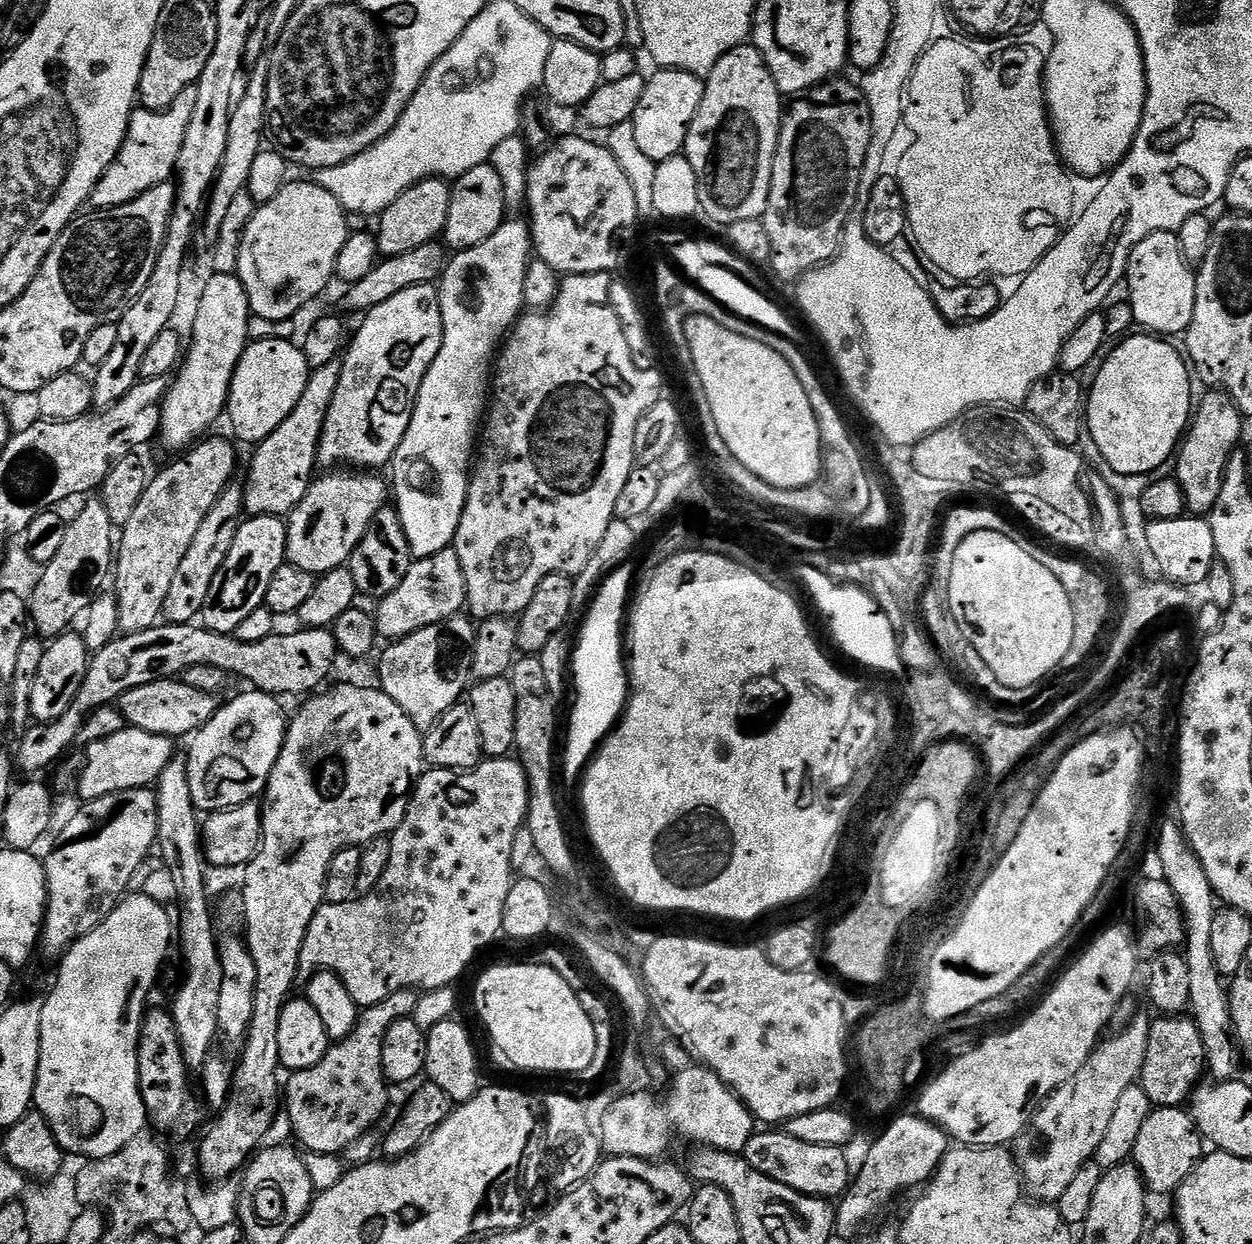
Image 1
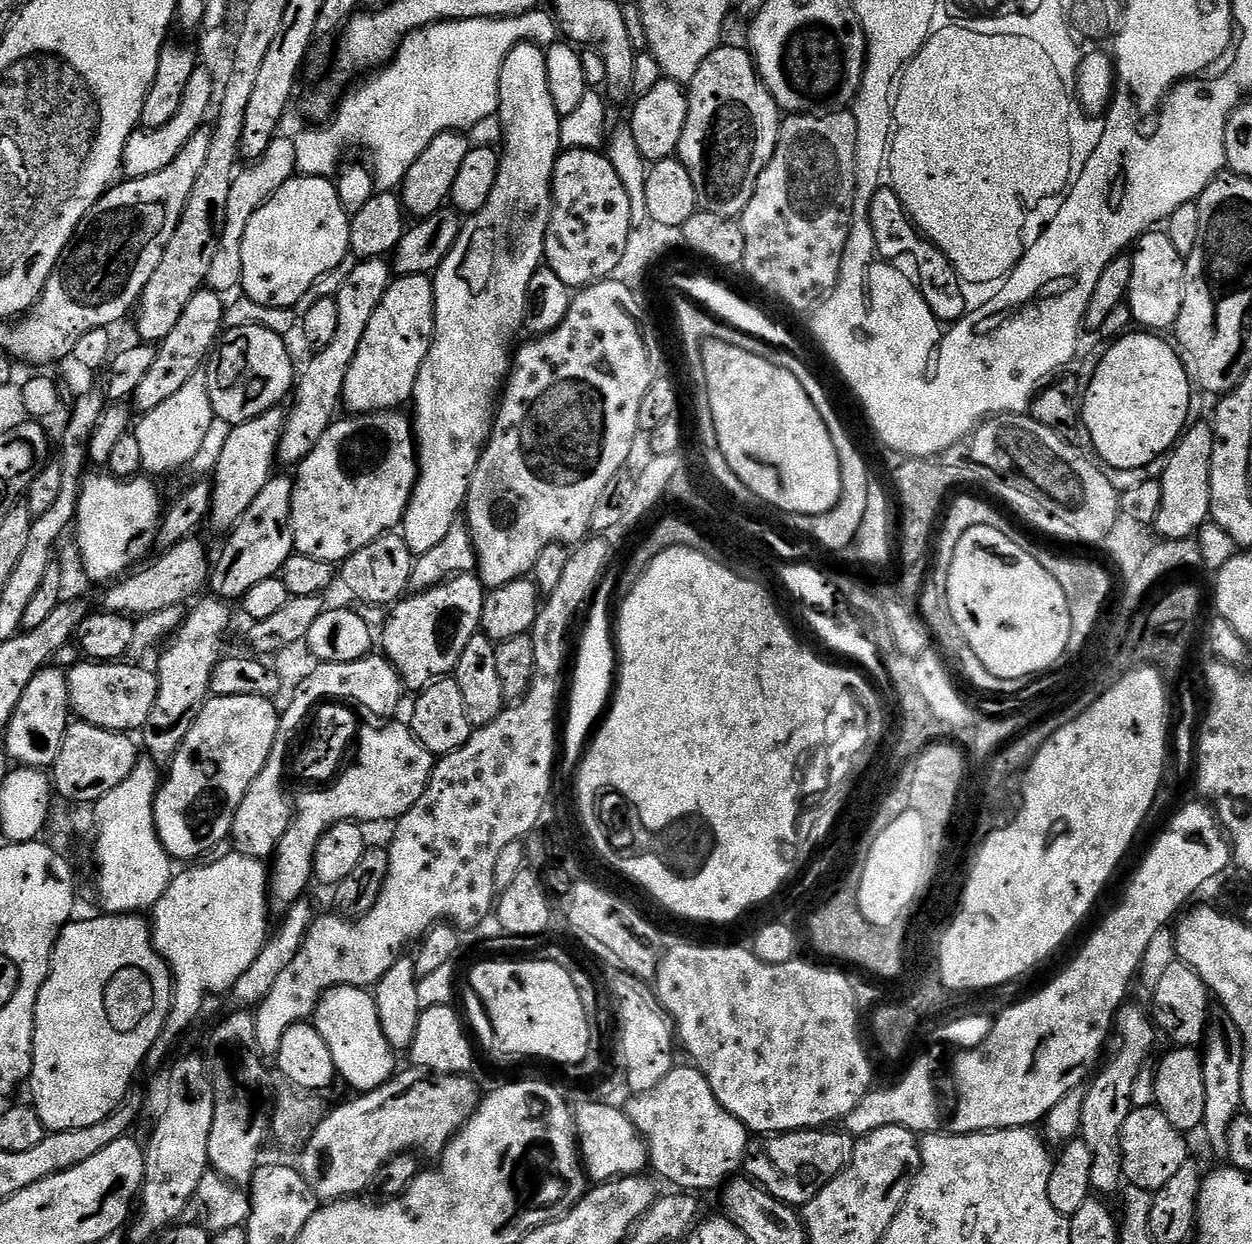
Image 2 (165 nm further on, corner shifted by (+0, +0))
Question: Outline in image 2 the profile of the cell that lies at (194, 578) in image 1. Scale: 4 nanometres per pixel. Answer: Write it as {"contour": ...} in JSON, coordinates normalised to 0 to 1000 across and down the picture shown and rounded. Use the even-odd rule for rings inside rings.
{"contour":[[[226,327],[216,328],[215,331],[206,333],[206,336],[200,336],[200,339],[193,339],[184,346],[177,367],[174,369],[169,389],[169,411],[168,421],[173,424],[185,426],[192,419],[192,414],[200,410],[200,404],[206,400],[209,391],[212,391],[219,382],[217,372],[221,372],[220,359],[224,358],[224,350],[227,345]]]}

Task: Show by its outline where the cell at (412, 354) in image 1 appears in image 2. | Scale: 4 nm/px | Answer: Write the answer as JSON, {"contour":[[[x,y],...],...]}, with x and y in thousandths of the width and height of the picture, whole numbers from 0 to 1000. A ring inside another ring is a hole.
{"contour":[[[320,222],[310,229],[310,235],[299,249],[292,268],[276,301],[274,327],[279,332],[308,331],[330,321],[332,305],[348,268],[348,240],[342,222]]]}

